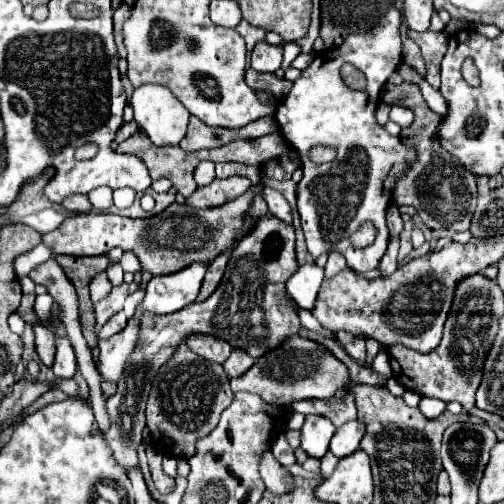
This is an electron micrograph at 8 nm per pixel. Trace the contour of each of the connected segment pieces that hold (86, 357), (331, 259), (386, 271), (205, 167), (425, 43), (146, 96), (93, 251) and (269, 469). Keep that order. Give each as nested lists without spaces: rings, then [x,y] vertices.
[[[48,259],[46,263],[40,263],[38,267],[34,267],[34,269],[30,271],[30,279],[32,279],[34,283],[44,285],[44,287],[48,289],[48,293],[54,297],[54,301],[58,303],[58,307],[60,307],[60,313],[58,313],[58,315],[60,315],[60,321],[64,323],[66,333],[68,333],[68,337],[70,337],[70,341],[72,341],[72,347],[74,347],[74,351],[76,351],[78,369],[80,369],[82,377],[86,379],[88,387],[90,387],[90,403],[92,403],[94,417],[96,417],[96,421],[98,421],[98,425],[100,425],[100,431],[104,433],[104,431],[108,429],[108,425],[110,425],[108,413],[106,413],[106,399],[102,397],[102,391],[100,391],[100,377],[96,377],[98,371],[96,371],[96,365],[94,365],[94,361],[92,361],[92,355],[90,355],[90,349],[88,349],[88,345],[86,345],[86,339],[84,339],[84,335],[82,335],[80,313],[78,313],[78,297],[76,297],[74,285],[70,283],[70,279],[66,279],[66,273],[64,273],[62,267],[56,263],[56,259]]]
[[[331,251],[328,255],[326,267],[324,267],[325,277],[333,277],[334,273],[338,273],[338,271],[342,271],[342,269],[344,269],[344,265],[346,265],[345,258],[342,257],[340,253]]]
[[[390,239],[388,251],[386,251],[386,255],[382,257],[382,261],[380,261],[382,275],[390,275],[390,273],[396,271],[396,267],[398,267],[398,263],[396,263],[396,257],[398,257],[398,245],[400,245],[398,239]]]
[[[201,161],[194,171],[194,179],[198,185],[206,185],[215,178],[215,164],[211,161]]]
[[[409,29],[408,36],[414,43],[418,43],[424,61],[426,61],[426,81],[438,89],[440,87],[440,61],[448,49],[448,35],[443,32],[430,30],[419,33]]]
[[[152,83],[136,87],[130,103],[134,121],[148,133],[154,145],[178,145],[186,135],[190,113],[168,87]]]
[[[244,193],[238,199],[224,203],[222,207],[206,207],[192,209],[188,205],[172,203],[162,213],[148,219],[128,219],[112,213],[86,213],[66,219],[58,229],[44,235],[44,243],[54,249],[54,255],[104,255],[112,247],[120,247],[122,251],[132,251],[138,257],[144,271],[150,275],[170,275],[182,271],[190,263],[210,263],[218,253],[226,251],[226,247],[234,247],[242,237],[246,237],[254,223],[242,223],[242,215],[250,209],[250,199],[254,195]]]
[[[266,449],[260,459],[260,477],[268,491],[286,493],[292,487],[292,475],[274,459],[272,451]]]

